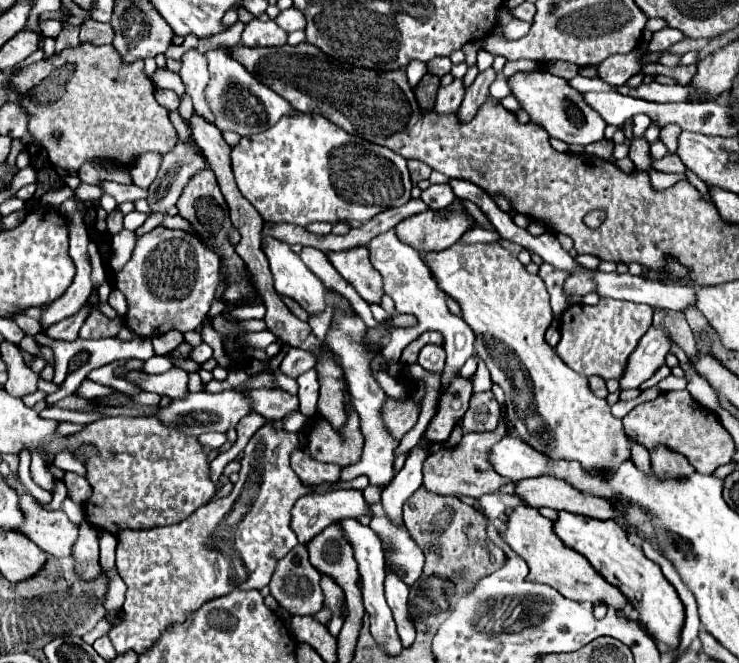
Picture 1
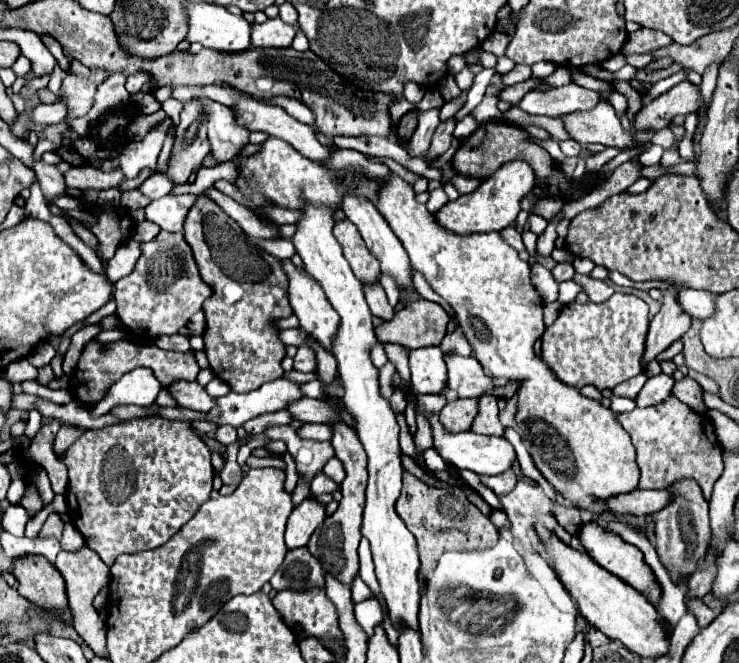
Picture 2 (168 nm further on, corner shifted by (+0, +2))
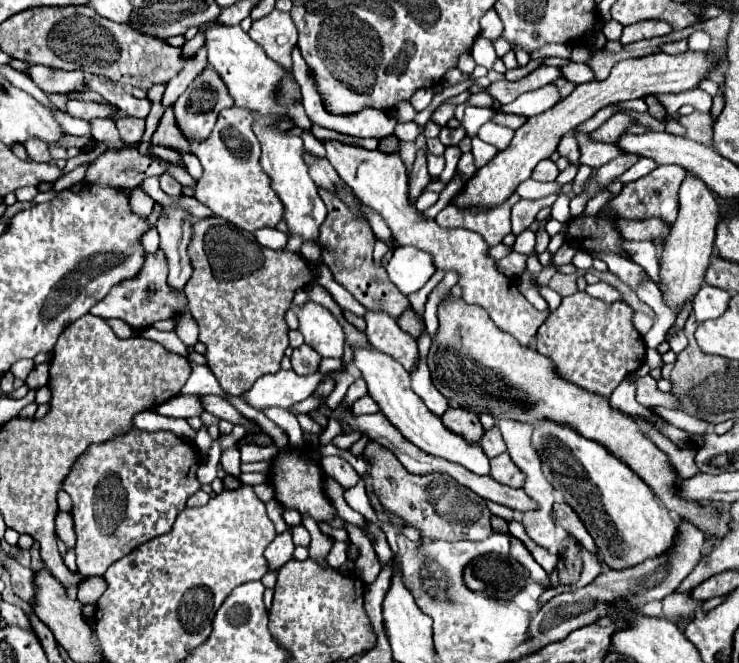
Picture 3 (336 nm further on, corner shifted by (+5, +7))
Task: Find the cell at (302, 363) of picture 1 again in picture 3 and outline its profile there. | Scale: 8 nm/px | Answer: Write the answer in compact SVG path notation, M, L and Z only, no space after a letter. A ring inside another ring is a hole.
M302 344L300 348L294 348L292 370L296 374L312 374L318 370L318 364L320 364L320 356L312 350L312 346Z

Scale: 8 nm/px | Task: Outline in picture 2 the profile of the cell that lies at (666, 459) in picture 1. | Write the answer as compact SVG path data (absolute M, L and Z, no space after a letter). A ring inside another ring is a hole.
M693 479L679 481L669 489L673 491L673 503L655 515L655 551L657 551L657 557L661 557L661 565L665 565L665 569L669 569L669 577L673 577L673 583L679 585L681 577L691 577L695 573L697 561L701 561L707 553L709 539L711 539L709 507L707 507L707 501L703 499L701 487Z

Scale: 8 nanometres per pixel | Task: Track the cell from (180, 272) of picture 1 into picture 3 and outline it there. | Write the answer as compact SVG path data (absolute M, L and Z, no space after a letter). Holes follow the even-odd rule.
M158 248L158 252L146 254L144 266L134 278L128 278L128 280L116 284L112 288L112 292L100 304L96 304L92 308L90 314L100 316L100 318L120 318L120 320L128 322L134 330L144 330L158 320L174 318L184 308L188 308L188 298L184 296L182 290L176 292L168 284L168 260L166 260L164 252Z

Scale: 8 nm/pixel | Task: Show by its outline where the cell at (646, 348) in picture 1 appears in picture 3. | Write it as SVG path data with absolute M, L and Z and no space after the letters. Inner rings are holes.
M688 172L680 186L680 214L668 238L664 240L664 252L660 258L658 288L662 292L666 306L672 312L680 312L682 306L698 294L704 282L704 272L710 264L710 256L714 252L718 220L720 220L720 206L716 194L698 176Z

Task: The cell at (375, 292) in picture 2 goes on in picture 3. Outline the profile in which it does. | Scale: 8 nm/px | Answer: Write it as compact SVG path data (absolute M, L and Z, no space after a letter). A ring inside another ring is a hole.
M366 312L366 334L372 346L382 353L398 360L400 364L412 372L412 364L416 364L416 340L400 330L396 320L388 312Z

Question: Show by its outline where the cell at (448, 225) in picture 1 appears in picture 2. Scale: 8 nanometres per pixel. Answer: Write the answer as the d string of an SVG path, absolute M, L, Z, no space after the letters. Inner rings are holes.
M509 161L509 165L501 165L497 173L489 175L481 181L481 185L469 193L461 195L457 201L449 201L435 217L441 227L453 233L483 233L483 231L501 231L517 219L521 211L521 199L535 187L535 173L525 161Z

